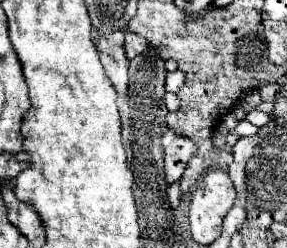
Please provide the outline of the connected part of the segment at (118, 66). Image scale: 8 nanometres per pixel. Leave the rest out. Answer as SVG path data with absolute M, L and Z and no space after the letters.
M115 31L111 35L99 35L97 37L97 49L101 55L103 69L107 77L111 79L113 87L117 89L119 95L127 91L127 65L129 59L123 49L123 37L121 31Z

